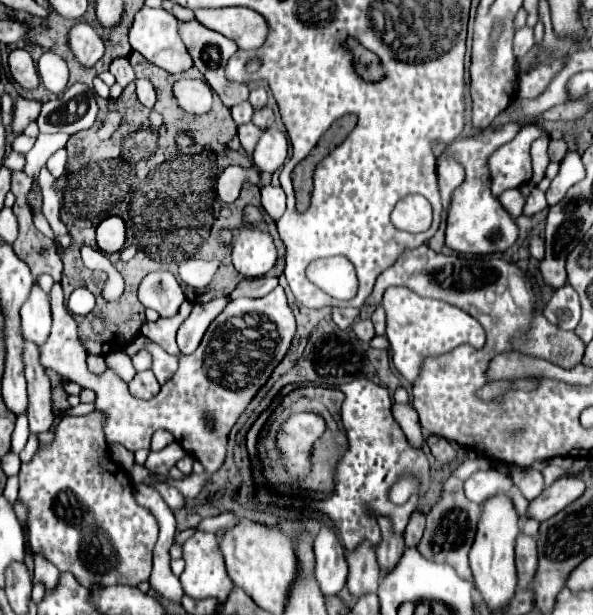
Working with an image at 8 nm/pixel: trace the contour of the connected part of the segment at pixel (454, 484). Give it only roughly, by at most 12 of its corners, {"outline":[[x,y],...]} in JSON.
{"outline":[[450,477],[418,551],[472,581],[468,551],[480,505]]}

